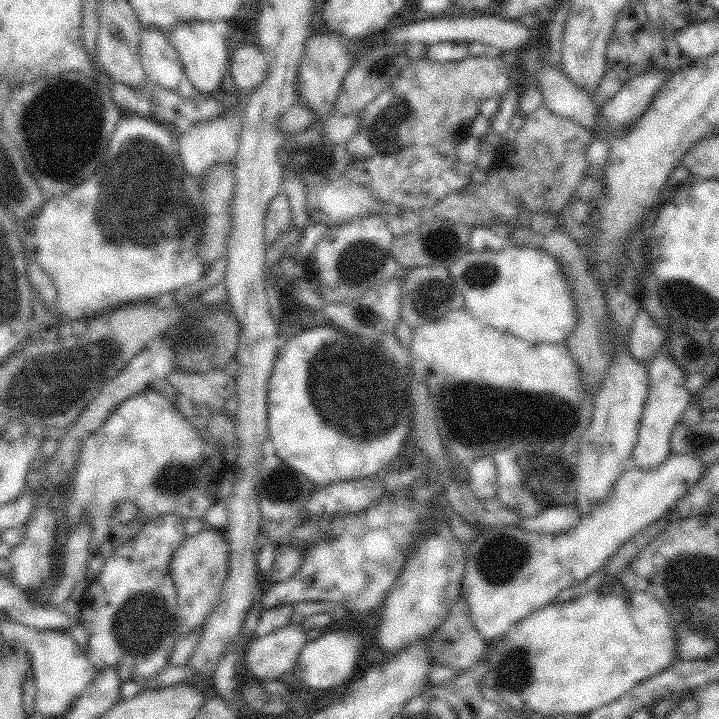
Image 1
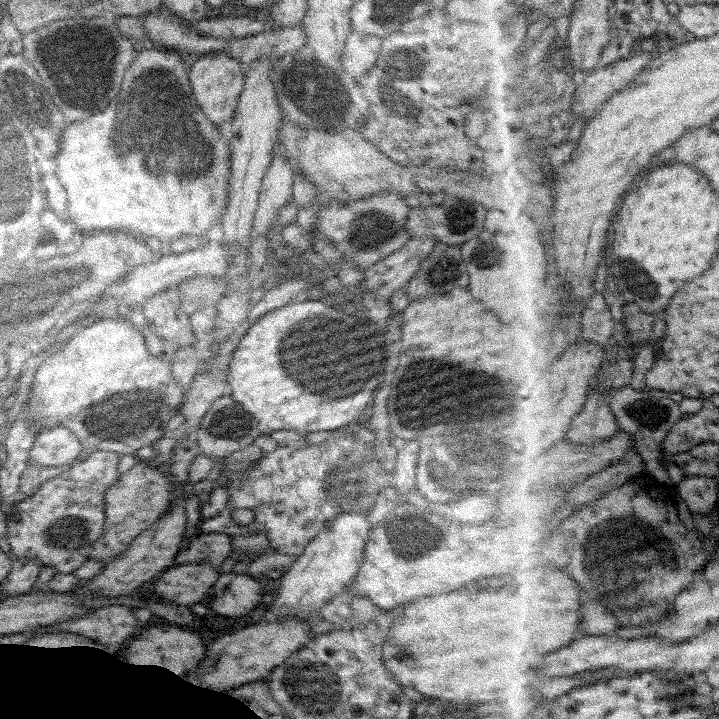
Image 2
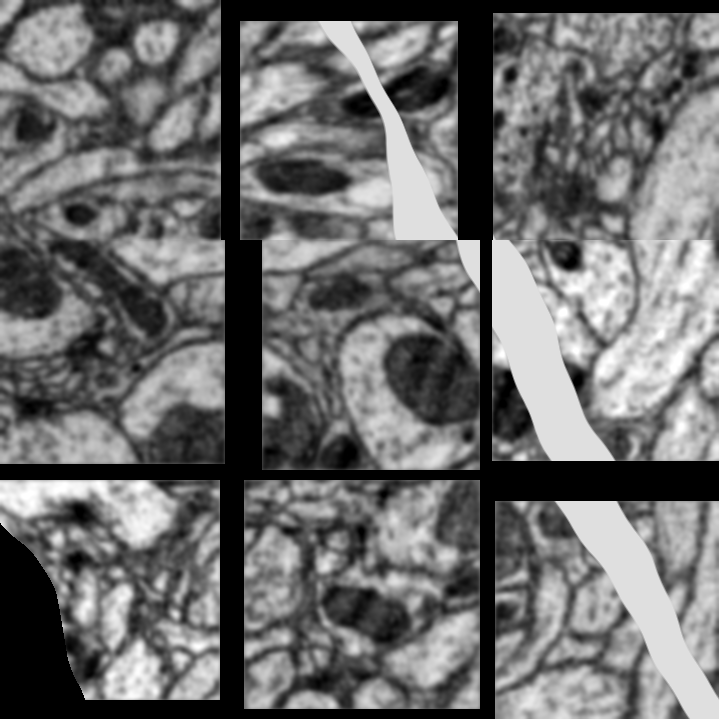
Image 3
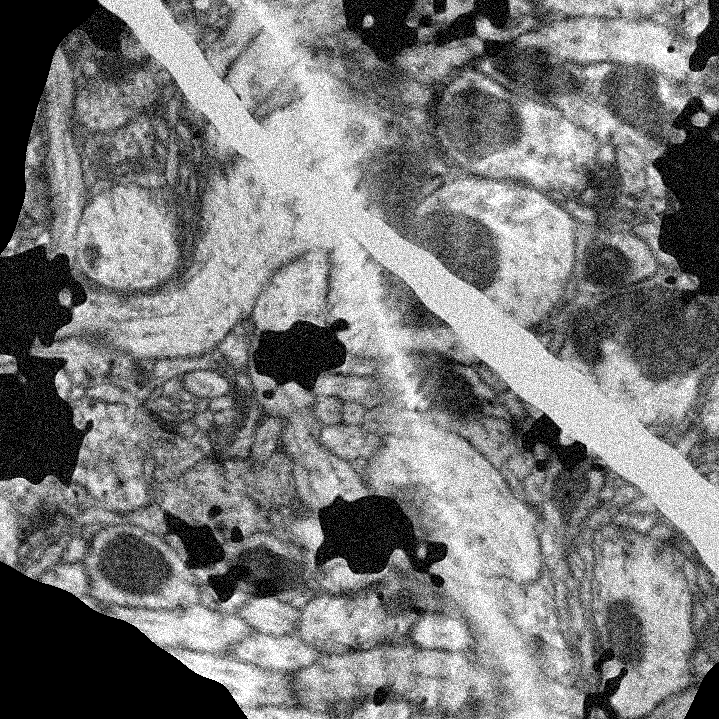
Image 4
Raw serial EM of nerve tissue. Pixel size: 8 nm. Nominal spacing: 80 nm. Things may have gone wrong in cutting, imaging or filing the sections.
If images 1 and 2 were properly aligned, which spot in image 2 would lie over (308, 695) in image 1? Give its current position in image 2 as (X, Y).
(219, 620)

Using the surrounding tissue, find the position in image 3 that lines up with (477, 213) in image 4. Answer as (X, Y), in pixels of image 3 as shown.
(448, 428)

